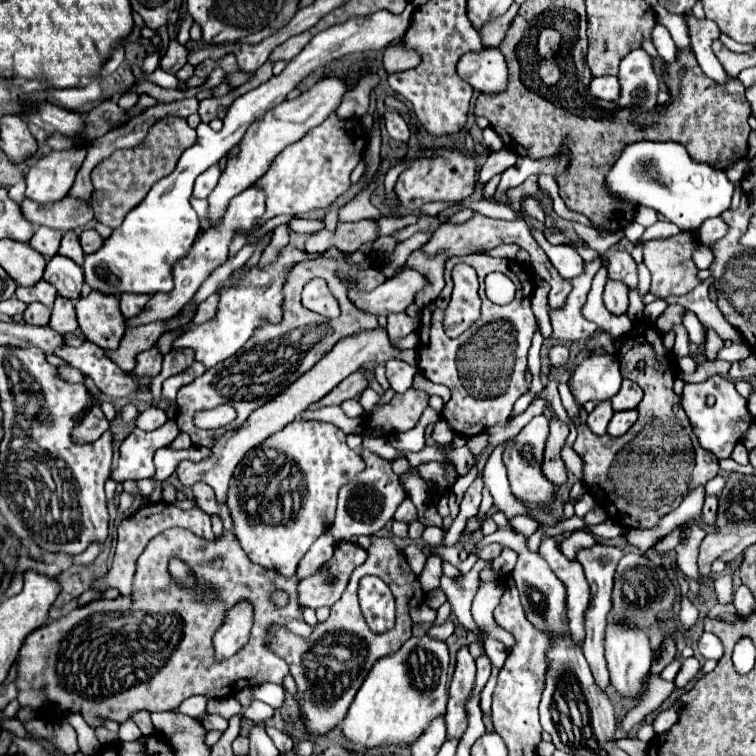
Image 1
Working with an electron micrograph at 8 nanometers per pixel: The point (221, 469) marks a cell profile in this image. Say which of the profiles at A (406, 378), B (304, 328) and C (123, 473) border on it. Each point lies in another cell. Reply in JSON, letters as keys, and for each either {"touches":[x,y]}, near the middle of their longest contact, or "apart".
{"A":{"touches":[401,361]},"B":{"touches":[291,383]},"C":"apart"}

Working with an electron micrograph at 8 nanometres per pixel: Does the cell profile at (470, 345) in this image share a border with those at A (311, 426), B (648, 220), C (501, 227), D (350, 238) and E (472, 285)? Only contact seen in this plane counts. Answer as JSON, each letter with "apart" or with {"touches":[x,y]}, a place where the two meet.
{"A":"apart","B":"apart","C":{"touches":[443,274]},"D":"apart","E":{"touches":[449,301]}}

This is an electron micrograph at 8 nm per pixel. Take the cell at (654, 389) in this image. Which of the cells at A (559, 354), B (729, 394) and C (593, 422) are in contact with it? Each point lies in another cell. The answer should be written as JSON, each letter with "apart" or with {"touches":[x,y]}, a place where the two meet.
{"A":"apart","B":{"touches":[692,430]},"C":{"touches":[593,431]}}

